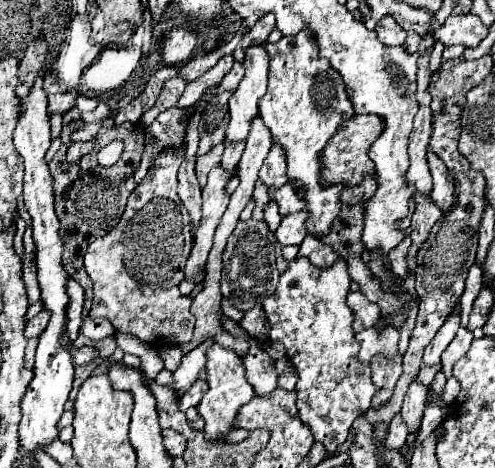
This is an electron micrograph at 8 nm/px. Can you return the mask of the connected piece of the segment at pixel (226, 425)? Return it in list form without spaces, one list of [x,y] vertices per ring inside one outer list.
[[[213,344],[207,352],[207,384],[209,384],[209,390],[205,392],[205,396],[201,398],[197,410],[199,410],[199,416],[203,416],[205,420],[205,438],[209,442],[225,442],[225,436],[233,430],[233,422],[241,410],[243,404],[247,404],[251,398],[255,398],[255,392],[253,392],[253,386],[247,382],[245,378],[245,366],[243,366],[243,358],[233,352],[233,350],[227,350],[219,344]]]

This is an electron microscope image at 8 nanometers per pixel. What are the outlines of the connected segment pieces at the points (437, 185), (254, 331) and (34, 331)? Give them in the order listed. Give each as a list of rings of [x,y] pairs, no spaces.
[[[431,150],[427,152],[427,162],[429,162],[429,168],[431,168],[431,176],[433,176],[431,200],[445,214],[453,204],[453,180],[449,176],[445,164],[437,158],[435,152],[431,152]]]
[[[253,306],[251,310],[247,310],[241,318],[241,328],[247,330],[251,336],[259,338],[259,340],[265,340],[267,338],[267,318],[263,314],[263,308],[261,306]]]
[[[43,308],[37,316],[33,316],[33,318],[25,324],[25,338],[37,338],[37,336],[45,330],[47,322],[49,322],[49,314],[47,314],[47,310]]]

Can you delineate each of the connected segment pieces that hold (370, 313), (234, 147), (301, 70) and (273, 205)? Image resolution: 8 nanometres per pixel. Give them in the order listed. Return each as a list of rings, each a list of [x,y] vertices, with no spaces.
[[[349,292],[347,304],[355,312],[355,324],[353,324],[353,330],[355,332],[361,332],[365,328],[375,326],[379,322],[379,318],[381,318],[379,306],[375,302],[367,300],[361,292]]]
[[[227,144],[227,146],[225,146],[225,152],[223,152],[223,160],[221,160],[223,170],[227,170],[229,174],[233,174],[231,168],[237,166],[243,150],[245,150],[245,144]]]
[[[301,30],[295,36],[283,36],[277,44],[267,42],[263,48],[269,54],[269,88],[267,94],[259,100],[259,118],[271,130],[273,142],[285,150],[287,182],[295,188],[299,198],[305,202],[305,210],[309,212],[305,222],[307,232],[313,236],[329,234],[333,220],[341,212],[339,196],[345,186],[331,184],[323,188],[321,152],[331,136],[339,130],[343,120],[351,120],[355,116],[355,108],[351,106],[339,72],[333,70],[325,58],[317,56],[311,30]]]
[[[274,200],[266,205],[264,209],[264,217],[265,222],[267,222],[269,228],[271,228],[271,232],[275,232],[275,228],[277,228],[277,224],[279,224],[281,216],[279,214],[278,205]]]

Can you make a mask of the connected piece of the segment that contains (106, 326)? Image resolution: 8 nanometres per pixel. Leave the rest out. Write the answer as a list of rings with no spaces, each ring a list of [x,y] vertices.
[[[85,318],[81,334],[85,334],[91,340],[101,340],[101,338],[105,338],[109,334],[115,334],[115,330],[113,330],[111,323],[104,318]]]

